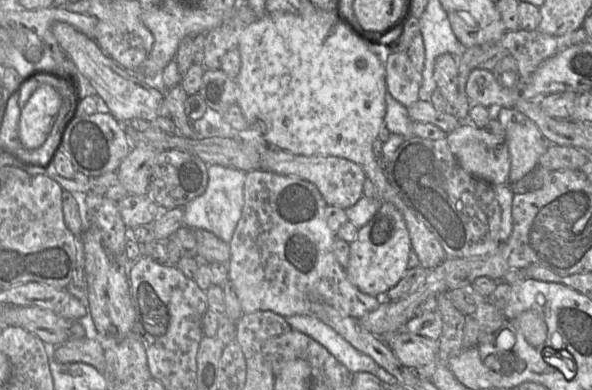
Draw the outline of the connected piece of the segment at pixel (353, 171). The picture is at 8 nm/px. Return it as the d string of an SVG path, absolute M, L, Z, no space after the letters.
M271 145L263 146L259 155L260 169L311 182L317 187L327 205L346 209L356 204L363 195L363 185L367 176L360 165L346 158L293 154Z

